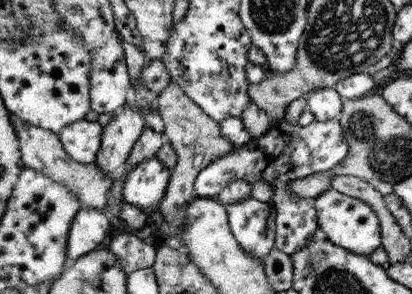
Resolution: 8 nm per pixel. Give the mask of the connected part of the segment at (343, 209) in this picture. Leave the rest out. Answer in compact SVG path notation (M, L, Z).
M327 189L314 199L320 234L350 253L370 256L381 248L381 224L375 208L361 198L350 197L339 190Z

